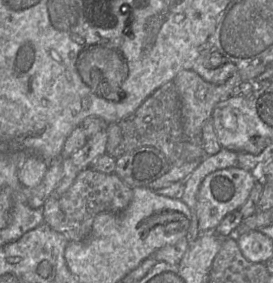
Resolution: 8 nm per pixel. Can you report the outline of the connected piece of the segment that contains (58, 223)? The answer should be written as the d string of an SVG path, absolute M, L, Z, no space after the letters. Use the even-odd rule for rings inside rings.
M92 168L80 171L71 187L60 197L50 196L42 207L44 223L63 234L69 242L84 240L90 233L94 218L101 212L120 212L128 207L132 188L115 173L104 174Z

